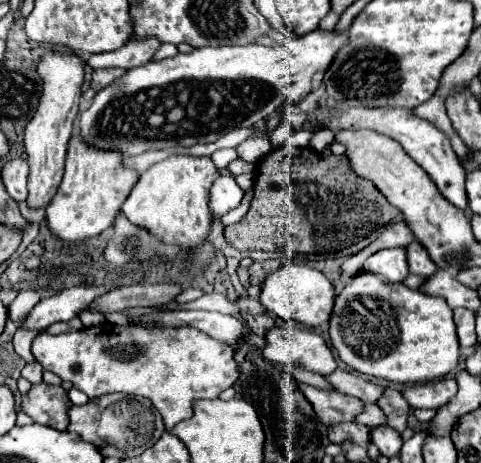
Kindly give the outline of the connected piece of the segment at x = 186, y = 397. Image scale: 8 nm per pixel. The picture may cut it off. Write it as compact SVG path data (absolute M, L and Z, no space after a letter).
M98 325L80 329L74 333L50 335L40 333L32 343L32 355L38 363L56 373L60 379L72 381L72 385L84 391L90 399L108 393L128 393L140 395L152 401L156 411L162 415L166 429L170 431L178 421L192 415L192 401L196 399L216 399L224 389L228 389L238 379L238 365L234 361L234 351L220 341L212 341L208 335L192 327L142 327L142 325Z

